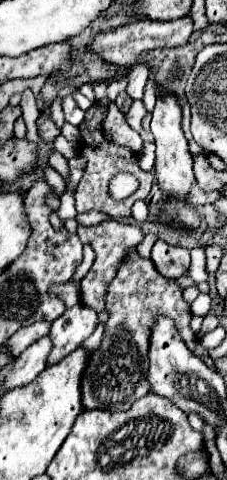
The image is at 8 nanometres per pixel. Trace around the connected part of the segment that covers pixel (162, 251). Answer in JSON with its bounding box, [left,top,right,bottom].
[151,239,190,279]

